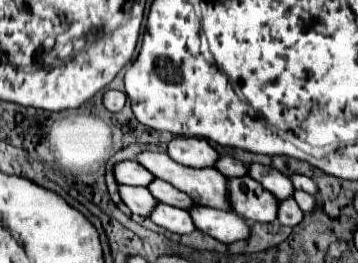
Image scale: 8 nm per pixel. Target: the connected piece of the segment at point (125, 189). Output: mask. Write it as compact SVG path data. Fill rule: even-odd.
M119 186L121 198L123 202L129 206L129 210L133 214L139 216L149 216L153 212L153 206L157 206L157 198L153 198L153 194L147 188L133 188L133 186Z

